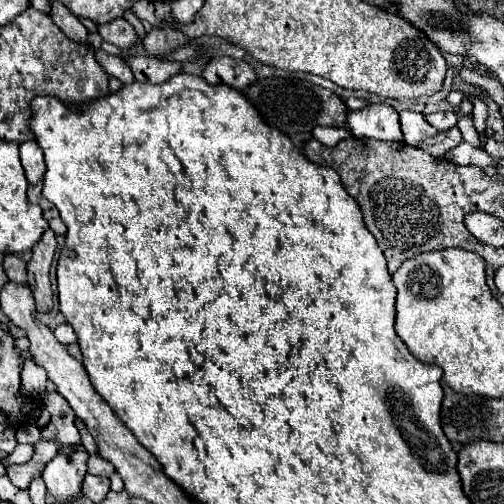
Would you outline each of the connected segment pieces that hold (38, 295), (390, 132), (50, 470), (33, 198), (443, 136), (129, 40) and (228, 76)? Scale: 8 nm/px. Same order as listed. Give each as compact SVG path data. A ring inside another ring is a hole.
M48 228L40 242L32 250L32 258L28 262L28 286L36 300L38 312L52 310L52 288L50 288L50 266L56 252L56 234Z
M368 104L362 110L348 112L346 126L356 138L404 142L398 122L398 112L388 104Z
M76 446L70 456L56 454L50 462L46 462L42 478L56 502L66 502L80 494L88 456L90 454L84 450L84 446Z
M34 184L34 186L30 186L28 188L28 198L30 198L30 202L34 202L34 204L38 204L40 208L50 208L52 204L48 202L48 200L44 200L44 196L42 196L42 184Z
M454 126L454 128L446 130L446 132L438 132L438 134L436 134L434 138L430 138L430 140L422 140L420 146L422 146L428 154L442 158L450 148L458 146L460 142L462 142L462 134L460 134L460 130Z
M118 18L118 20L112 20L110 24L98 26L98 34L102 36L104 42L110 42L110 44L118 46L120 50L132 48L136 42L136 32L134 32L132 24L126 22L124 18Z
M220 56L220 58L210 58L202 78L208 80L208 84L228 84L236 90L246 88L250 82L256 80L256 72L250 64L246 64L244 60L236 60L236 58L228 58L228 56Z

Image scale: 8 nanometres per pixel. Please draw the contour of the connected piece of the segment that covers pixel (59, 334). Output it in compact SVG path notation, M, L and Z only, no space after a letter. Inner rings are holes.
M60 324L60 326L56 326L56 330L54 330L54 336L58 338L58 342L60 344L72 344L72 342L76 342L76 334L74 334L74 330L72 330L72 326L70 324Z

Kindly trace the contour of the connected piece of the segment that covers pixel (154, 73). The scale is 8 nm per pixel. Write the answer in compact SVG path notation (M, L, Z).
M132 56L128 58L130 68L134 72L134 78L138 82L152 82L152 84L162 84L170 76L182 72L180 62L170 62L170 60L160 60L152 56Z

